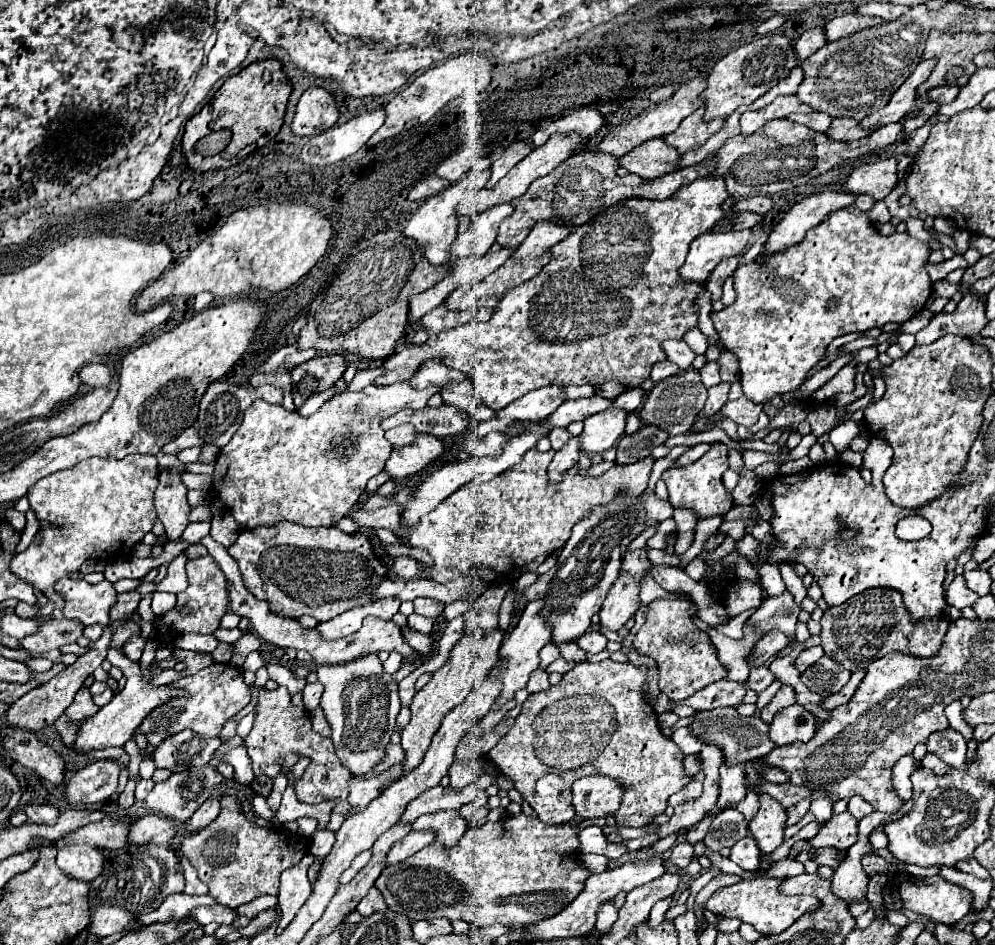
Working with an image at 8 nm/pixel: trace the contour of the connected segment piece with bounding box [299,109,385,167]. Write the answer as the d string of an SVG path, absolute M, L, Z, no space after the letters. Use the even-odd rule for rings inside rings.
M377 109L353 117L343 125L331 127L329 131L311 137L303 145L299 161L313 167L335 165L337 161L343 161L345 157L357 153L383 121L385 121L385 111Z

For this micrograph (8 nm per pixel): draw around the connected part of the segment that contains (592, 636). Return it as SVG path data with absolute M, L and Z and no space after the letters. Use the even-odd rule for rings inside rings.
M593 629L593 631L583 633L583 635L577 639L577 645L579 645L583 651L587 651L587 653L599 653L599 651L605 649L607 637L605 637L603 633L599 633L597 629Z

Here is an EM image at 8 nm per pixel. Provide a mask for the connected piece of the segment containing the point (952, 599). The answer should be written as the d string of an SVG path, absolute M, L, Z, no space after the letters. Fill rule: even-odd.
M957 575L955 581L947 587L947 595L945 595L945 599L947 599L947 603L949 603L951 607L965 609L965 607L971 607L971 605L979 599L979 595L973 593L973 591L965 585L963 575Z

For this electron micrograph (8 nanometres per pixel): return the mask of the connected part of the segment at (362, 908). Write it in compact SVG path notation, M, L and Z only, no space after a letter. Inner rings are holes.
M373 887L373 889L361 899L361 903L357 905L357 911L359 911L363 917L371 917L371 915L377 913L377 911L387 911L387 905L385 905L381 893L377 891L377 887Z

